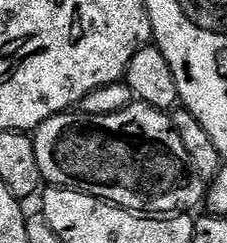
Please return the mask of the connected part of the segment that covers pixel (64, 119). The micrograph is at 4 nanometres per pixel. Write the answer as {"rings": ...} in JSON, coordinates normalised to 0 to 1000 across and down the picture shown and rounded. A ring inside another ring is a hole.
{"rings":[[[595,412],[524,461],[489,461],[489,477],[383,477],[352,461],[247,469],[225,494],[172,510],[137,564],[154,593],[154,658],[172,658],[172,708],[216,765],[344,782],[551,864],[678,889],[863,868],[863,848],[881,831],[890,844],[907,811],[907,753],[841,691],[841,658],[824,658],[824,621],[762,523],[758,481],[643,420]]]}

